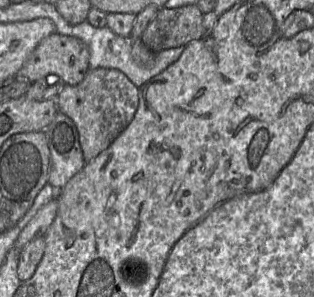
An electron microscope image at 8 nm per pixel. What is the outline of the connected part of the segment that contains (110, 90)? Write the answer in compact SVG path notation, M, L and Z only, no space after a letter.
M113 68L89 69L79 84L63 86L56 98L57 109L75 123L86 163L108 148L131 122L138 107L138 91L123 72Z

